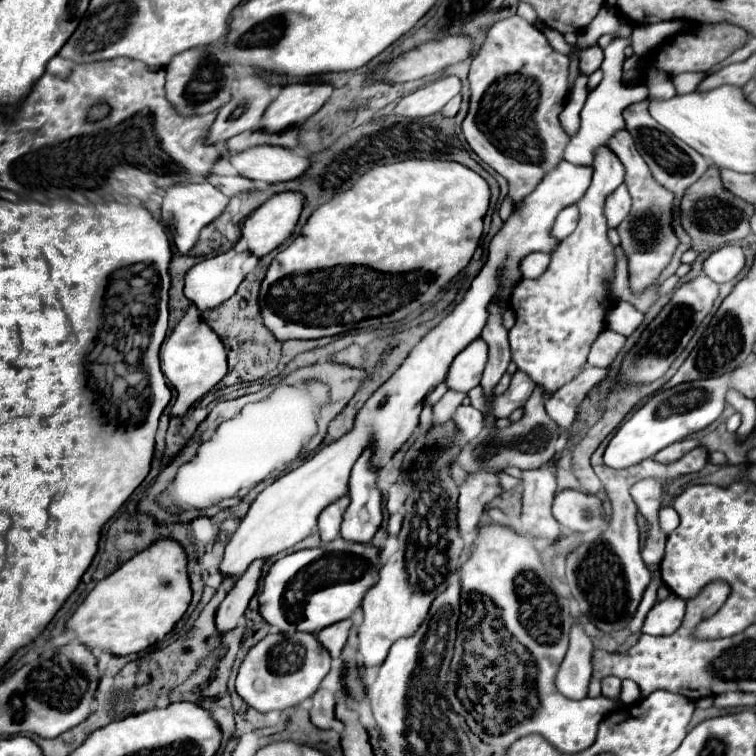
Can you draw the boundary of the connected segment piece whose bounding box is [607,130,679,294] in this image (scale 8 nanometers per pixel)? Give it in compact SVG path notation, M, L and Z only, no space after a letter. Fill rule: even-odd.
M627 130L617 132L609 144L607 144L623 162L625 166L625 186L629 188L629 194L633 198L633 206L629 216L617 226L619 238L621 238L621 248L627 256L627 268L629 268L629 288L633 294L641 294L643 290L647 290L649 286L653 286L657 282L657 278L661 276L661 272L669 266L677 246L679 246L679 238L675 236L673 230L673 198L675 194L669 192L667 188L663 188L661 184L657 184L657 180L653 180L645 160L641 158L641 154L635 148L635 142L631 138L631 134Z

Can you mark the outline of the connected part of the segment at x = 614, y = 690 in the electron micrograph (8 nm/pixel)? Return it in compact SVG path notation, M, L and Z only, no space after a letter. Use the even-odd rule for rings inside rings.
M608 676L602 680L601 691L607 698L619 698L622 681L616 676Z

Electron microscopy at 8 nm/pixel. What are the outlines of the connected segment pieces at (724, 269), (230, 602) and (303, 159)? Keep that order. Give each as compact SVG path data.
M725 246L717 252L713 252L705 264L703 274L707 274L711 280L717 280L719 284L733 280L741 270L745 268L745 254L741 246Z
M257 560L257 564L253 564L253 568L249 568L245 572L245 576L241 576L237 580L235 588L221 602L221 606L219 606L217 614L215 614L215 626L217 626L217 634L219 636L223 636L229 630L239 626L241 616L243 616L249 600L257 592L257 582L259 582L259 576L261 576L261 566L263 566L263 560Z
M255 146L233 154L229 162L243 178L269 184L295 180L309 168L307 156L279 146Z

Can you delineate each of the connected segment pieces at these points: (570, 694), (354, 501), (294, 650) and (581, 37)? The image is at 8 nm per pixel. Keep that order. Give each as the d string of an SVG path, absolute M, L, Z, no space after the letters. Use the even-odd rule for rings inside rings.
M575 624L571 630L571 642L569 642L567 656L555 680L563 696L571 700L583 700L587 696L587 686L591 678L591 652L593 652L591 640L585 636L583 628Z
M365 450L359 464L351 472L349 498L351 504L343 516L341 538L347 542L369 544L381 526L381 492L375 486L377 474L369 468L371 452Z
M271 632L257 646L253 646L243 660L237 674L237 692L251 708L259 712L289 710L317 692L329 668L331 656L325 648L321 648L321 644L317 644L315 634L309 636L295 632L293 636L285 636L281 632Z
M605 6L597 20L593 20L593 24L589 24L589 28L585 32L579 32L577 34L577 44L579 48L589 48L589 46L595 46L597 40L607 34L607 32L615 32L617 30L617 14L613 12L613 8Z

